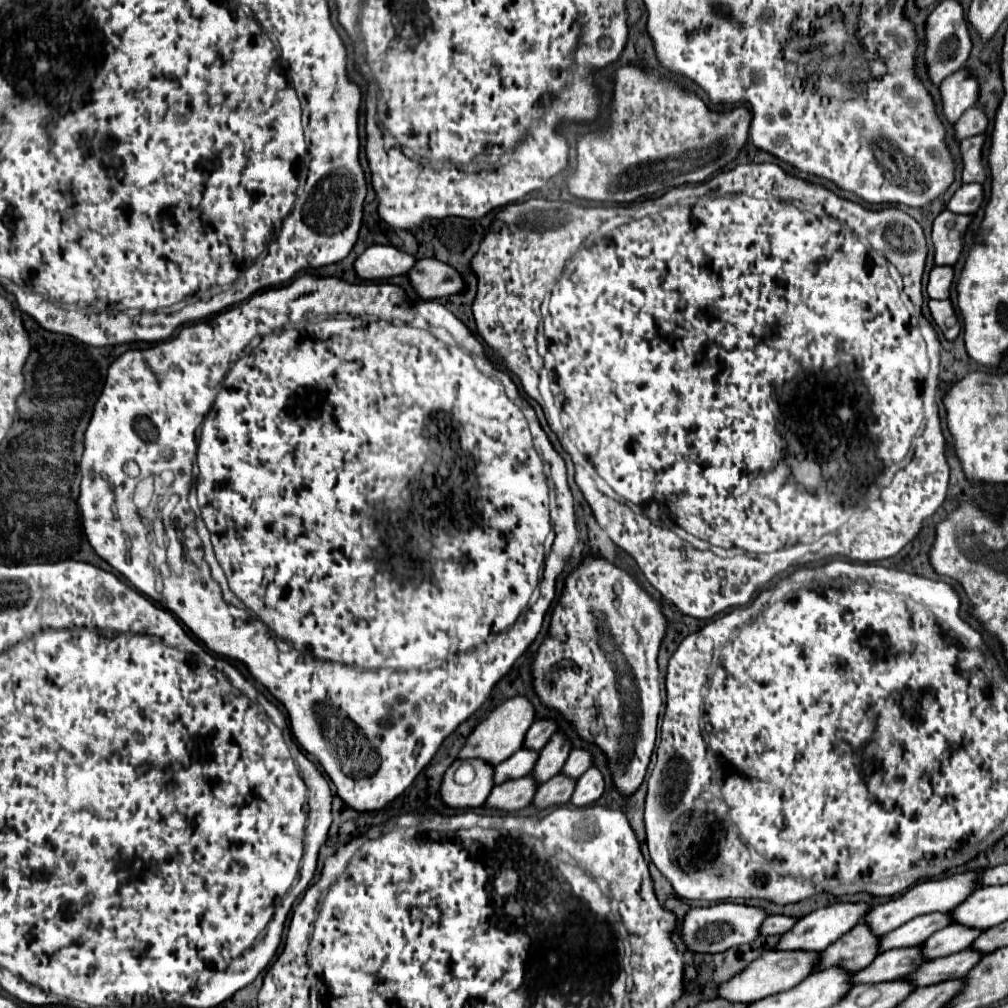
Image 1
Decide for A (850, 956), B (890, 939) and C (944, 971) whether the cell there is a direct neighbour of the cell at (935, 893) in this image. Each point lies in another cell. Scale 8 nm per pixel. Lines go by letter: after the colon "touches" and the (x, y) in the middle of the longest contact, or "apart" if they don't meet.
A: touches (872, 929)
B: touches (915, 917)
C: apart

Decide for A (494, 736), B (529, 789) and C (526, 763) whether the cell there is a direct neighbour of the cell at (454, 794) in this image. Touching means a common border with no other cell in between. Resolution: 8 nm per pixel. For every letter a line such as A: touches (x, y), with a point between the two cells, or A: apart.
A: touches (481, 760)
B: touches (488, 794)
C: touches (493, 775)

